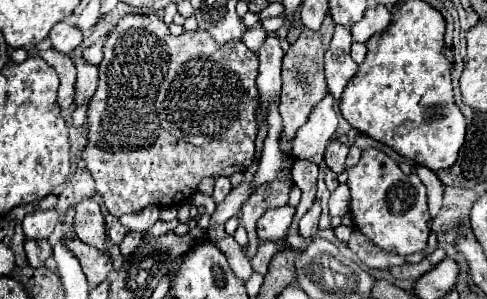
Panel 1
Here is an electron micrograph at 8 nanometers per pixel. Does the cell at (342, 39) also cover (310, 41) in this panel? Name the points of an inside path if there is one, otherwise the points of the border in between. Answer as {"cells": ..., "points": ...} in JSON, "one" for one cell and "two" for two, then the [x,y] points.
{"cells":"two","points":[[329,95],[329,88],[325,79],[324,56],[326,50],[329,48],[330,42],[332,41],[333,33],[335,32],[335,27],[337,25]]}

